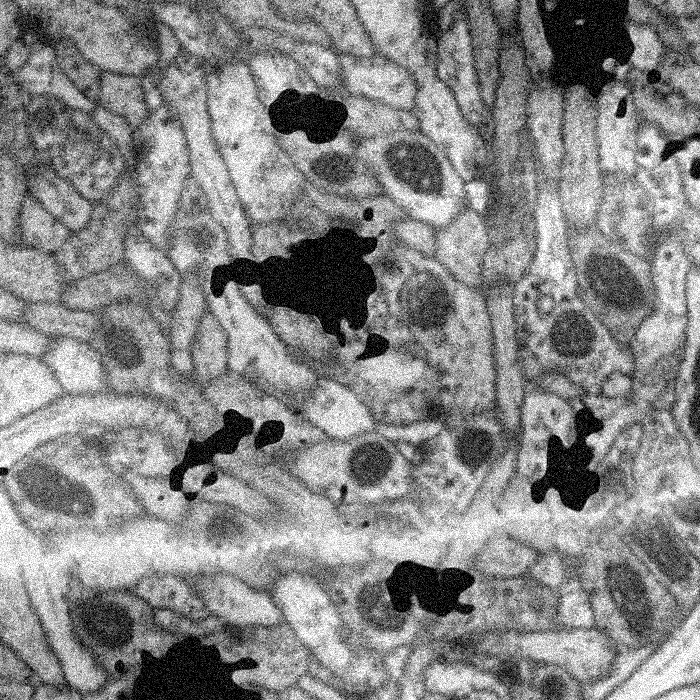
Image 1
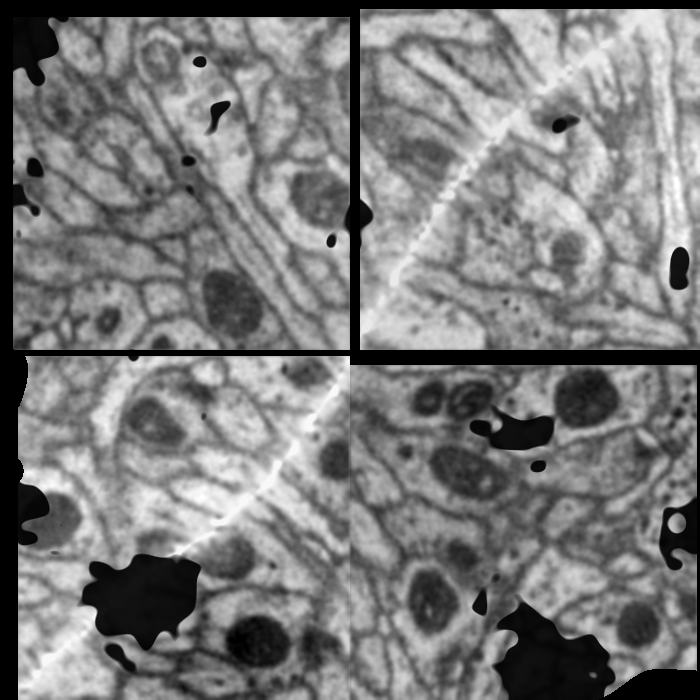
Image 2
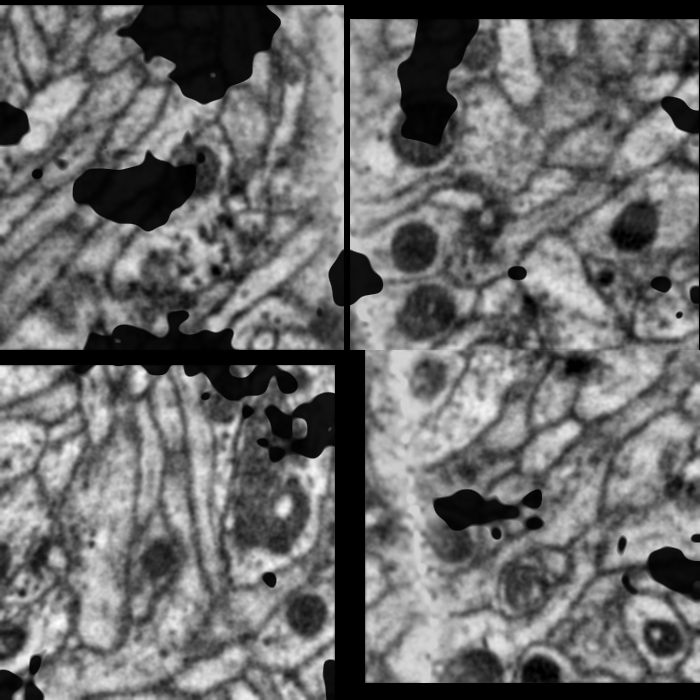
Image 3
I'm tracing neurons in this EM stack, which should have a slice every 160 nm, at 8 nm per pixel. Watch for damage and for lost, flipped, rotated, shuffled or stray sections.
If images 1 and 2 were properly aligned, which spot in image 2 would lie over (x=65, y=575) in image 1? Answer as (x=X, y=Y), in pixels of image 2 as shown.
(x=142, y=520)

